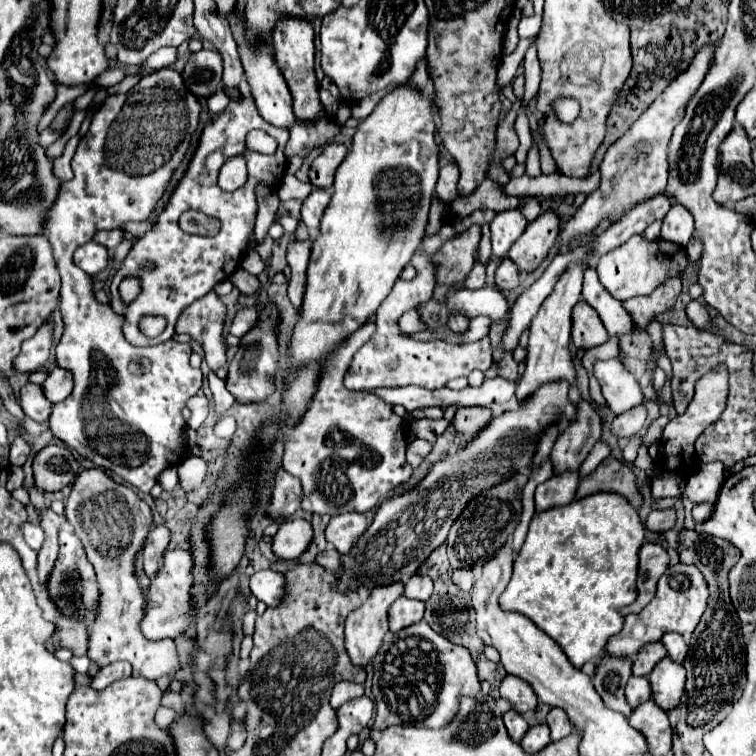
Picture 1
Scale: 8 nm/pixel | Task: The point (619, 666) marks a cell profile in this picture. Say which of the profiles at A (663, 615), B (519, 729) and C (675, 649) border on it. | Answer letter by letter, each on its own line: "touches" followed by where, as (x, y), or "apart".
A: touches (618, 656)
B: apart
C: apart

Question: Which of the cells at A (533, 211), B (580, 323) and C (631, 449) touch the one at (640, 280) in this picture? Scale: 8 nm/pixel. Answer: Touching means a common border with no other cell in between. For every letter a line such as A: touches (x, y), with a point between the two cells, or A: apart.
A: apart
B: apart
C: apart

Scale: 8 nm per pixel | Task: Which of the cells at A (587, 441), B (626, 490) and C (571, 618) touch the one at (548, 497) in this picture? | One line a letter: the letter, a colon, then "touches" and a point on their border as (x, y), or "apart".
A: touches (565, 471)
B: touches (576, 488)
C: touches (554, 506)

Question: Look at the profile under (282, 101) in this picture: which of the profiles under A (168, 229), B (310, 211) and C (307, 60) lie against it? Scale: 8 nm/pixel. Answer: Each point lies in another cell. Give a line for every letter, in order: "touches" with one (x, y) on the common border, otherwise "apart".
A: touches (263, 117)
B: apart
C: touches (286, 83)

